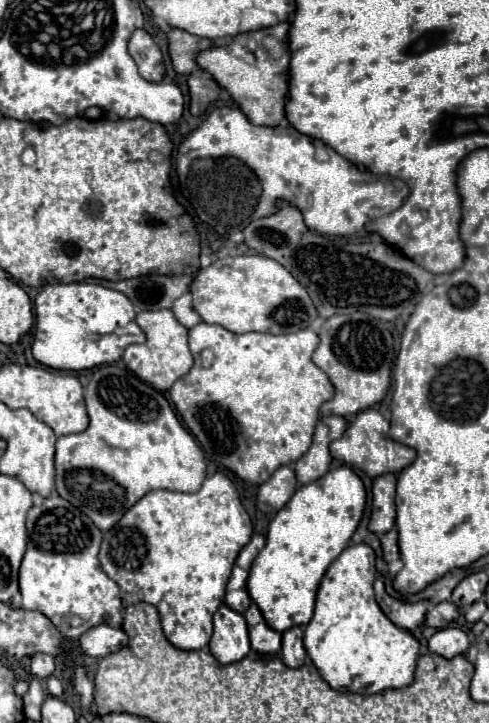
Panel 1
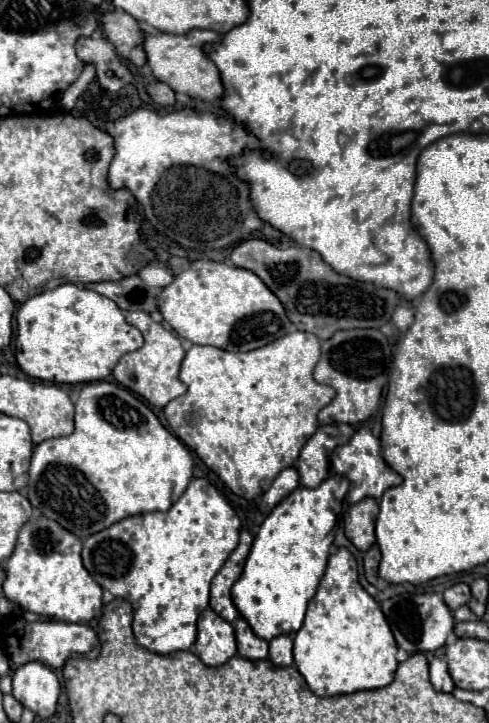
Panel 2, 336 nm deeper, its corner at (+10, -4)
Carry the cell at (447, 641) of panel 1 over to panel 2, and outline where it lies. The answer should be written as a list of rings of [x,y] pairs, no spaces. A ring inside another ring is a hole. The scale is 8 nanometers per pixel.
[[[440,657],[432,659],[432,663],[430,663],[430,681],[432,681],[436,691],[450,693],[454,689],[454,681],[448,673],[448,665],[446,665],[444,659],[440,659]]]

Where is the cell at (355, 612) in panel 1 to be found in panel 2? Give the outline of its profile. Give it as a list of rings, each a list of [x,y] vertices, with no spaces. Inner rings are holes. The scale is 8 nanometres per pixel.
[[[346,547],[330,555],[318,591],[308,603],[306,619],[294,637],[294,663],[320,697],[386,687],[398,667],[398,647],[390,625],[378,603],[358,583],[356,567],[356,559]]]

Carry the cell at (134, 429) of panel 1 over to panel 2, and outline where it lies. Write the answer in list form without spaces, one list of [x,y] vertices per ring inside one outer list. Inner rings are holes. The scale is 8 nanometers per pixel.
[[[92,381],[86,383],[78,395],[76,429],[72,435],[36,445],[30,463],[28,499],[32,507],[40,505],[40,511],[48,519],[58,521],[80,539],[88,539],[124,517],[170,509],[186,491],[192,479],[192,467],[192,453],[186,445],[180,443],[134,393],[116,383]]]

